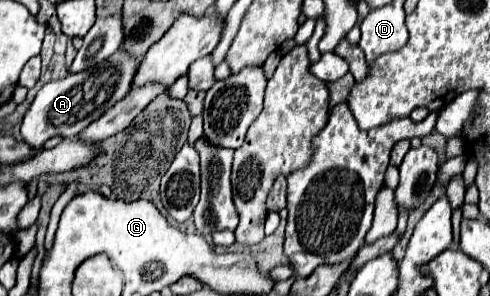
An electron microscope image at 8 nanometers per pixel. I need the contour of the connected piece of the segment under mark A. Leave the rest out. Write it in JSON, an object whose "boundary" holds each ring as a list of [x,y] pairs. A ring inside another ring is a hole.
{"boundary":[[[117,51],[105,63],[99,63],[89,71],[67,75],[65,79],[43,85],[21,123],[23,141],[31,149],[41,149],[43,143],[55,135],[77,137],[89,123],[99,119],[101,113],[105,113],[127,95],[137,63],[137,59],[125,55],[123,51]]]}

